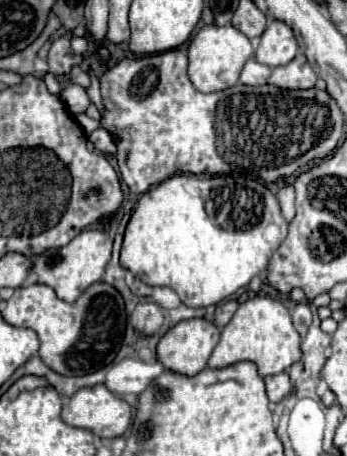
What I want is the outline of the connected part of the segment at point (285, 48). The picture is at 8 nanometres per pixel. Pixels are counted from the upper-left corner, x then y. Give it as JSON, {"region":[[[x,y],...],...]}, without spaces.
{"region":[[[272,20],[260,38],[256,60],[270,68],[276,68],[288,64],[296,56],[296,52],[298,52],[298,42],[294,38],[292,28],[280,20]]]}

